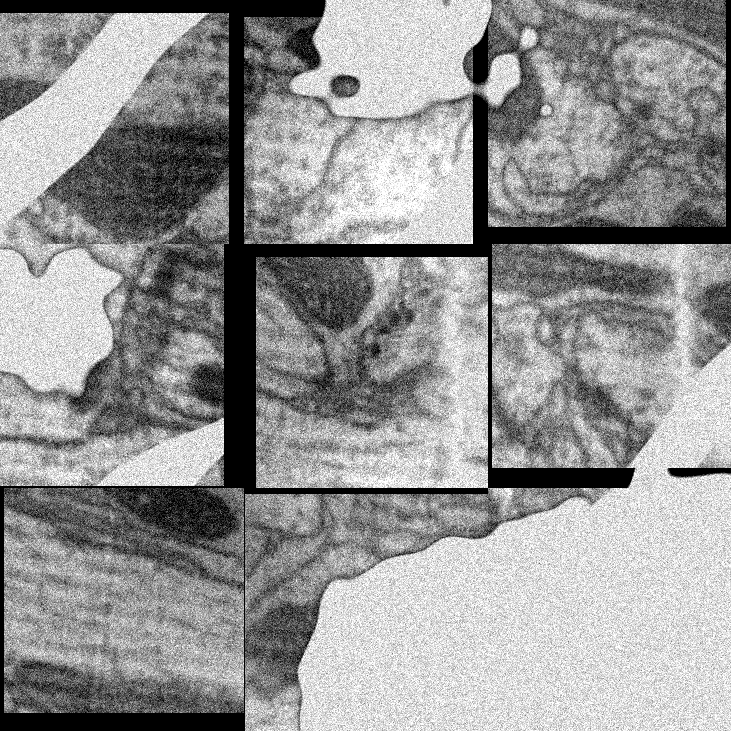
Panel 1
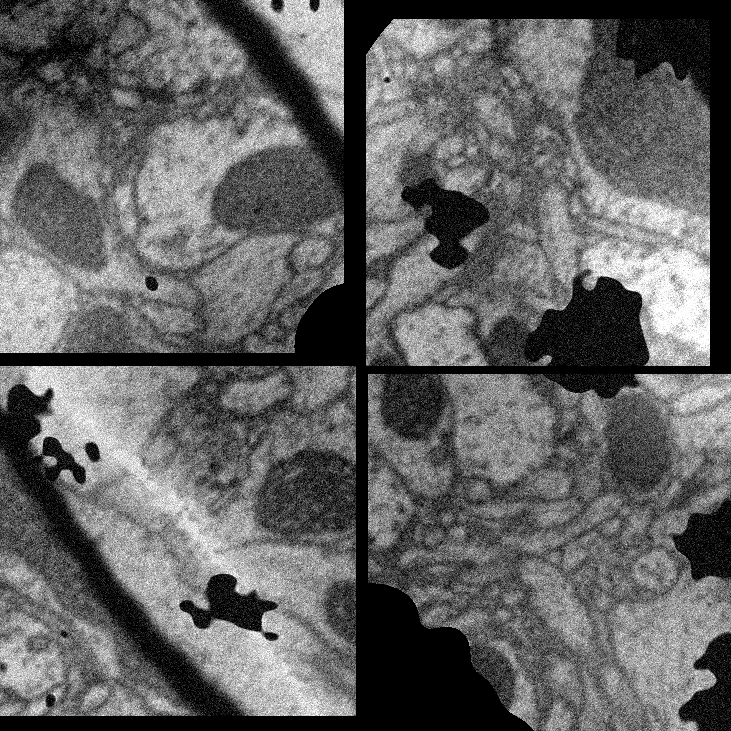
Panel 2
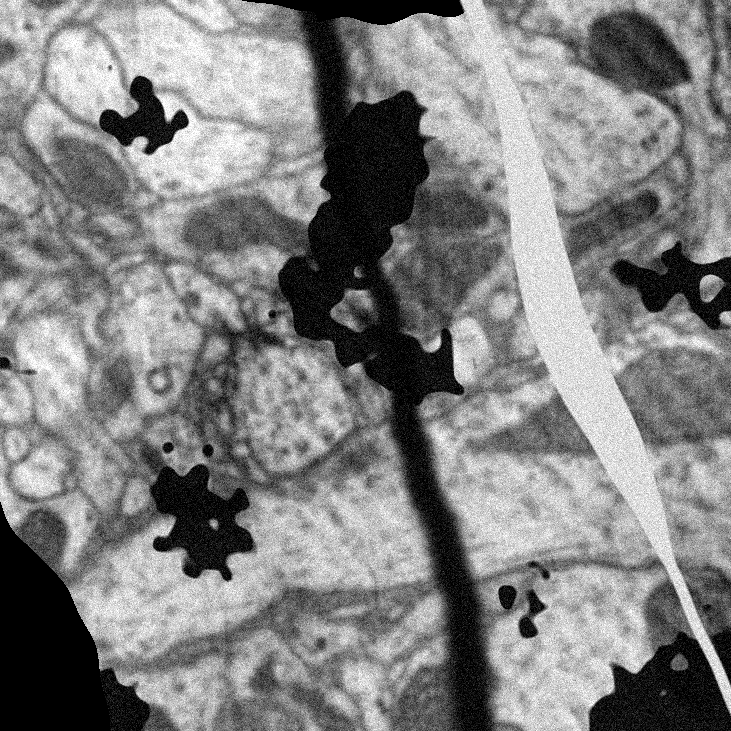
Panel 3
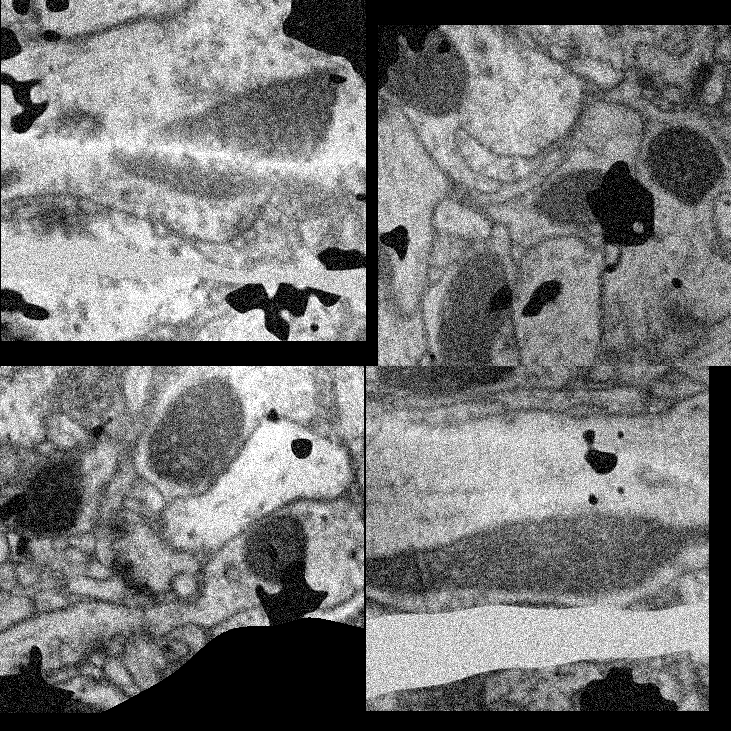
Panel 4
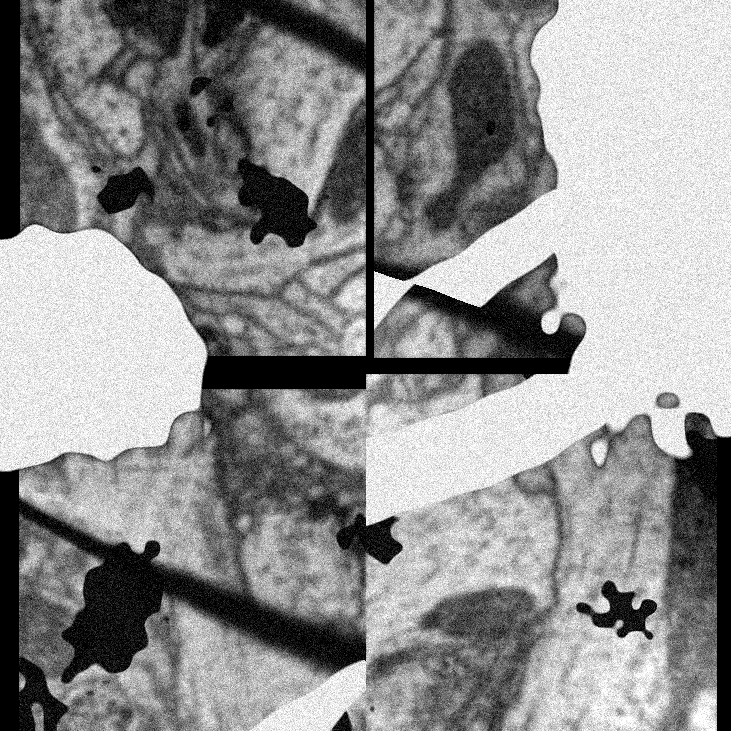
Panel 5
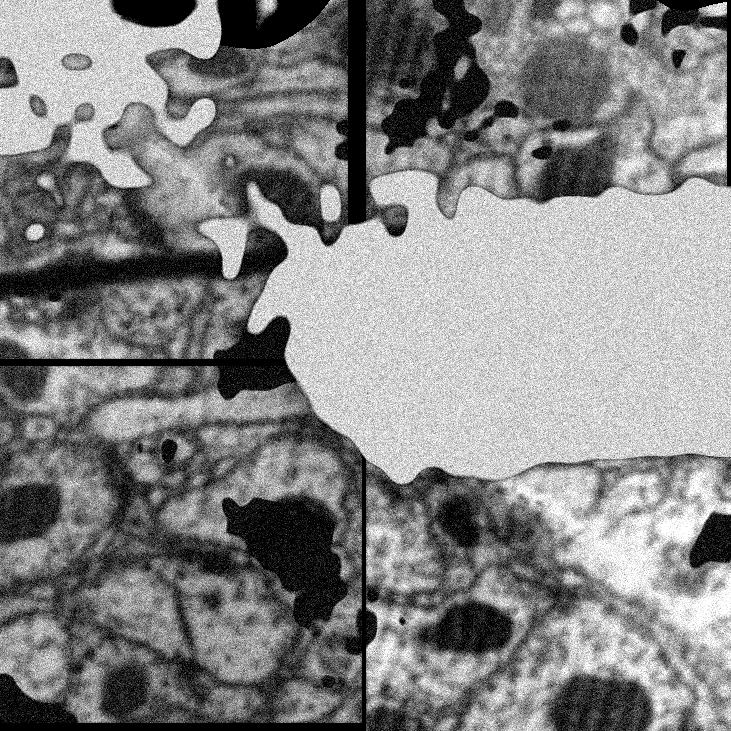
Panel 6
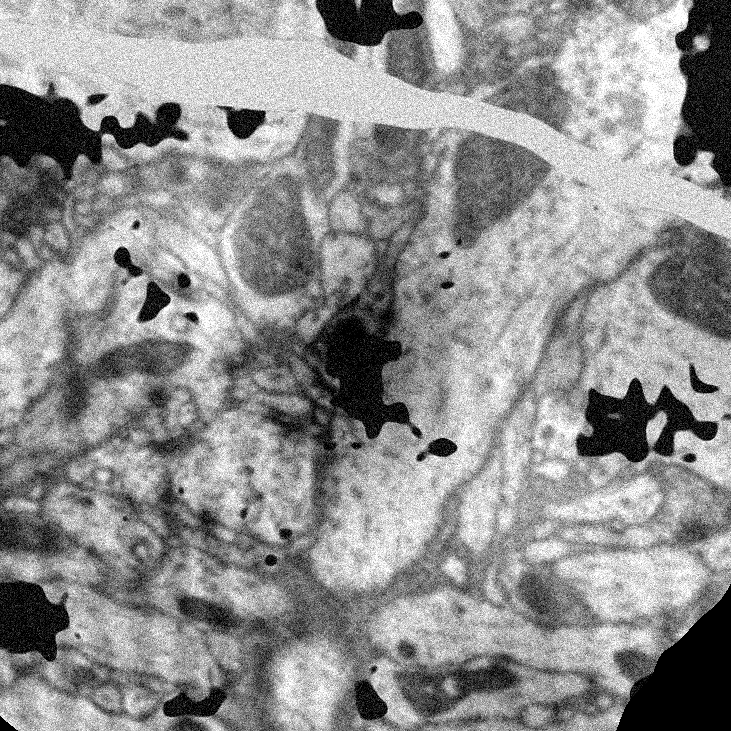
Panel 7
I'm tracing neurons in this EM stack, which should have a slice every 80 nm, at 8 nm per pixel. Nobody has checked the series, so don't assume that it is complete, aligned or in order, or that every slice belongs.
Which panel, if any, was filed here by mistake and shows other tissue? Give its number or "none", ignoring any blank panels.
6

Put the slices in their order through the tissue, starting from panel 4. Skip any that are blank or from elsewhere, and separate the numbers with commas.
4, 1, 2, 5, 3, 7

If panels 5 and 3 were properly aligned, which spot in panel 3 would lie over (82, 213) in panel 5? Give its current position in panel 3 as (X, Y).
(683, 336)

